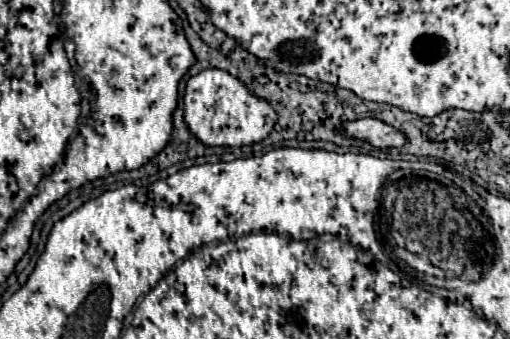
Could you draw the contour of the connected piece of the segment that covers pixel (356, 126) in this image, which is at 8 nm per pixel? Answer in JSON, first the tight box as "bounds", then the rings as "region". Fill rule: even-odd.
{"bounds":[340,118,406,148],"region":[[[360,118],[352,122],[344,122],[340,132],[346,138],[358,138],[366,140],[368,144],[376,148],[390,148],[390,146],[404,146],[406,138],[400,134],[396,128],[384,124],[382,120],[376,118]]]}

